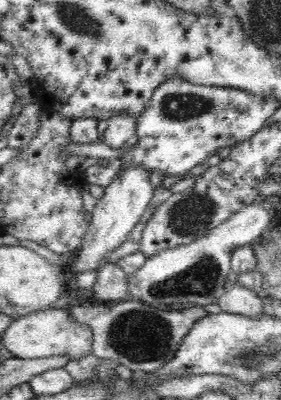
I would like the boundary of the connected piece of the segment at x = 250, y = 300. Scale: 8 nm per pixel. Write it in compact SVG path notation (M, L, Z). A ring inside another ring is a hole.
M234 280L231 281L226 293L218 300L224 312L256 319L265 314L263 298L257 292L244 289Z

